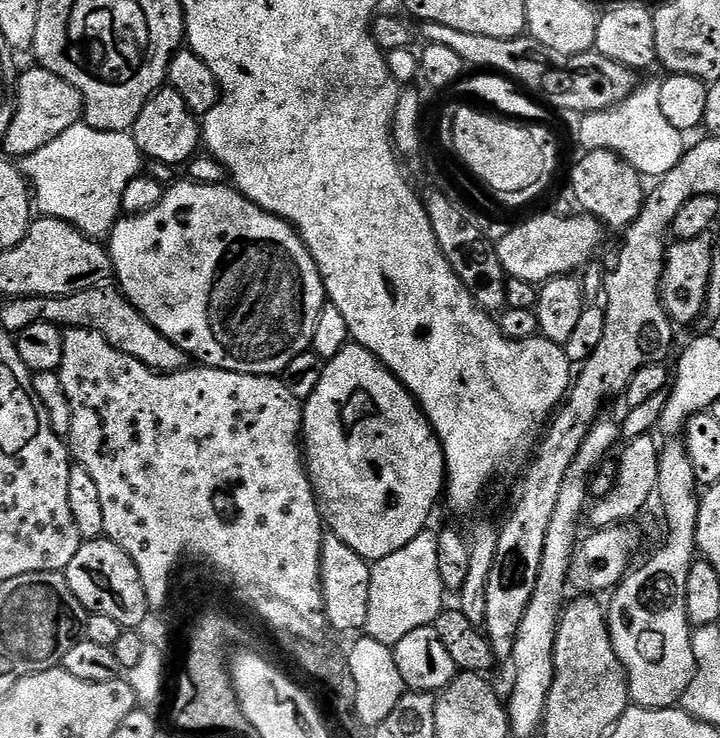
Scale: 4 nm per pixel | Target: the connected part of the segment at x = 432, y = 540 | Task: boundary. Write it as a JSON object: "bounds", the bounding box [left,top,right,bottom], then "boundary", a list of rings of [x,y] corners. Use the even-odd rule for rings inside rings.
{"bounds":[363,530,446,646],"boundary":[[[425,530],[414,538],[414,542],[406,542],[402,550],[394,550],[394,554],[372,564],[370,610],[363,631],[378,642],[394,646],[402,642],[406,634],[434,624],[446,608],[444,595],[442,574],[438,574],[438,535]]]}

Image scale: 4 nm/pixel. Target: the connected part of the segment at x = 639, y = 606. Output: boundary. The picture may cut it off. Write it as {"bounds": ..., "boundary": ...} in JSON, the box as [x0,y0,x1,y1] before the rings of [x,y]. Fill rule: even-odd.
{"bounds":[606,472,701,708],"boundary":[[[688,472],[688,488],[684,488],[684,496],[680,496],[680,500],[676,500],[676,496],[672,496],[672,500],[668,500],[668,504],[662,508],[662,515],[668,519],[668,541],[665,542],[664,548],[654,553],[640,569],[629,571],[628,575],[620,581],[619,588],[611,593],[612,601],[606,604],[607,622],[609,636],[612,639],[614,650],[617,652],[618,658],[628,675],[629,694],[631,703],[642,708],[675,708],[681,703],[686,694],[686,690],[690,686],[690,682],[696,673],[696,663],[694,662],[694,646],[692,645],[692,634],[694,627],[687,616],[687,575],[690,574],[691,566],[698,556],[696,547],[696,527],[698,526],[698,510],[700,509],[701,493],[698,491],[698,485],[694,478],[694,472]]]}

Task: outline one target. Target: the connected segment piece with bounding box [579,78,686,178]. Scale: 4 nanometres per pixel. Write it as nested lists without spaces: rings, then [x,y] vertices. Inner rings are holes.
[[[654,78],[649,84],[641,83],[622,102],[613,108],[590,112],[579,117],[580,144],[585,153],[612,151],[630,166],[636,168],[641,177],[659,178],[664,176],[684,157],[686,151],[685,133],[674,130],[671,122],[662,115],[662,90],[660,80]]]

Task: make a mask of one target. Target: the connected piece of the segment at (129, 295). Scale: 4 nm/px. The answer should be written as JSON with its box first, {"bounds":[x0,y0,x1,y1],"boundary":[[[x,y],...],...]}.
{"bounds":[106,180,326,376],"boundary":[[[184,180],[181,184],[168,184],[156,205],[136,215],[121,215],[106,247],[112,255],[115,283],[126,299],[139,310],[142,318],[146,318],[146,322],[150,322],[150,326],[154,326],[154,330],[166,334],[166,338],[170,338],[170,342],[174,342],[174,346],[178,346],[178,350],[185,352],[197,365],[221,368],[238,374],[276,376],[283,373],[284,368],[290,366],[294,358],[298,358],[298,354],[311,349],[314,326],[318,326],[318,314],[322,314],[326,303],[324,280],[320,277],[318,266],[310,250],[304,245],[304,239],[287,220],[262,210],[257,204],[247,200],[231,183],[195,184],[192,180]]]}

